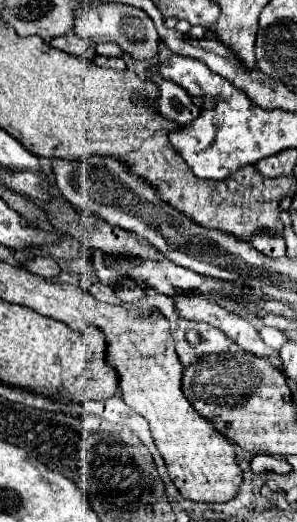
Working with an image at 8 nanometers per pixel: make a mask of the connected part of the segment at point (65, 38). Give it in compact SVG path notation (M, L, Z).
M70 33L70 35L62 35L62 37L54 37L54 39L50 41L50 45L52 45L54 49L60 49L60 51L68 53L68 55L80 57L80 55L92 45L92 41L90 41L90 39L82 39L82 37L78 37L76 33Z

